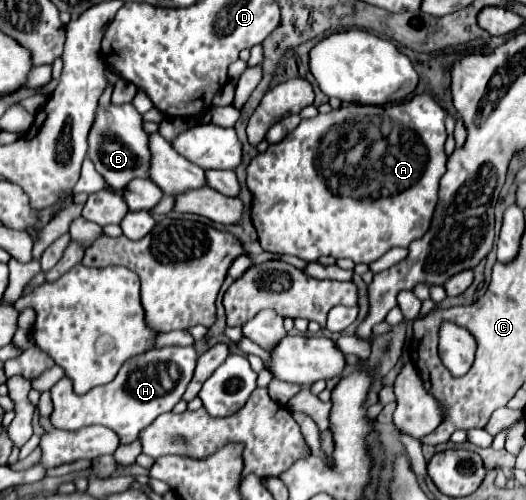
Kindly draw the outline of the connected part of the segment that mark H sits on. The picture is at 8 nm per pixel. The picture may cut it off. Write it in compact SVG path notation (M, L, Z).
M162 347L162 349L150 349L142 355L130 357L126 361L118 375L106 383L90 389L84 395L74 393L70 379L60 379L50 391L52 391L53 411L50 421L56 429L62 431L78 431L90 425L102 425L112 429L120 445L128 445L138 439L138 435L154 423L154 419L162 413L168 413L174 409L174 405L182 399L194 367L196 367L196 351L194 347Z

